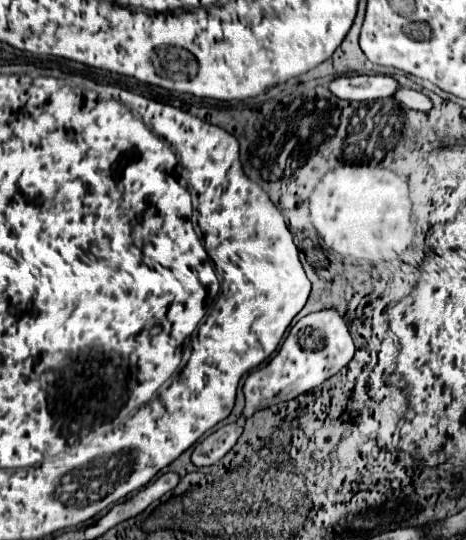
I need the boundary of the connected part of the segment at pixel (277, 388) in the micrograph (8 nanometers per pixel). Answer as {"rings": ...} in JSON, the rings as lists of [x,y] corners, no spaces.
{"rings":[[[319,310],[301,318],[289,330],[289,336],[285,338],[277,356],[267,366],[253,370],[247,376],[243,384],[243,392],[245,392],[243,418],[249,418],[257,410],[269,408],[273,404],[287,402],[301,394],[307,394],[309,390],[323,384],[327,378],[335,376],[343,366],[347,366],[353,354],[355,354],[355,346],[349,336],[347,324],[335,310]]]}

